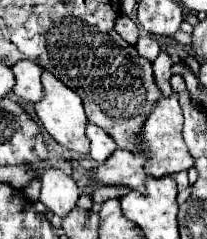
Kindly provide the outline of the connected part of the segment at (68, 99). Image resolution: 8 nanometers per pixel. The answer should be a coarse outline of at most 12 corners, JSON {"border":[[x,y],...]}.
{"border":[[42,71],[34,105],[44,129],[66,149],[88,153],[82,99]]}

